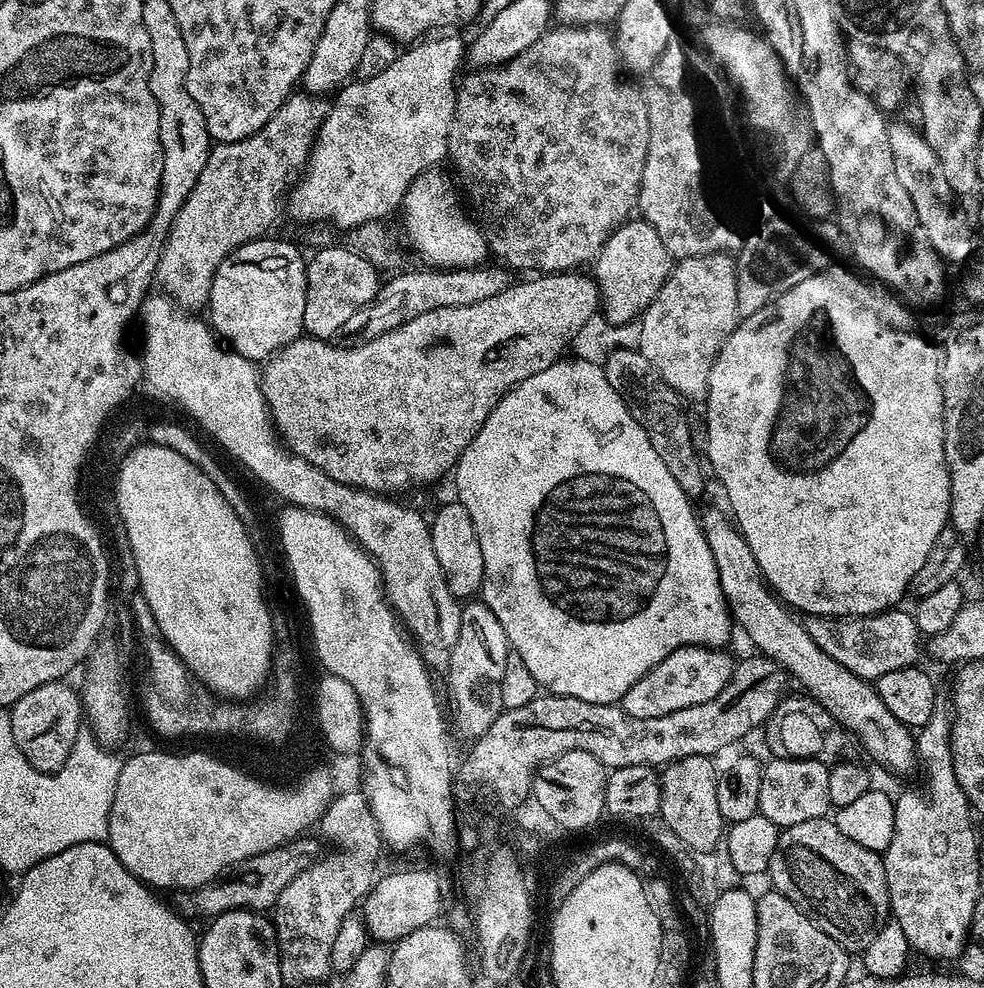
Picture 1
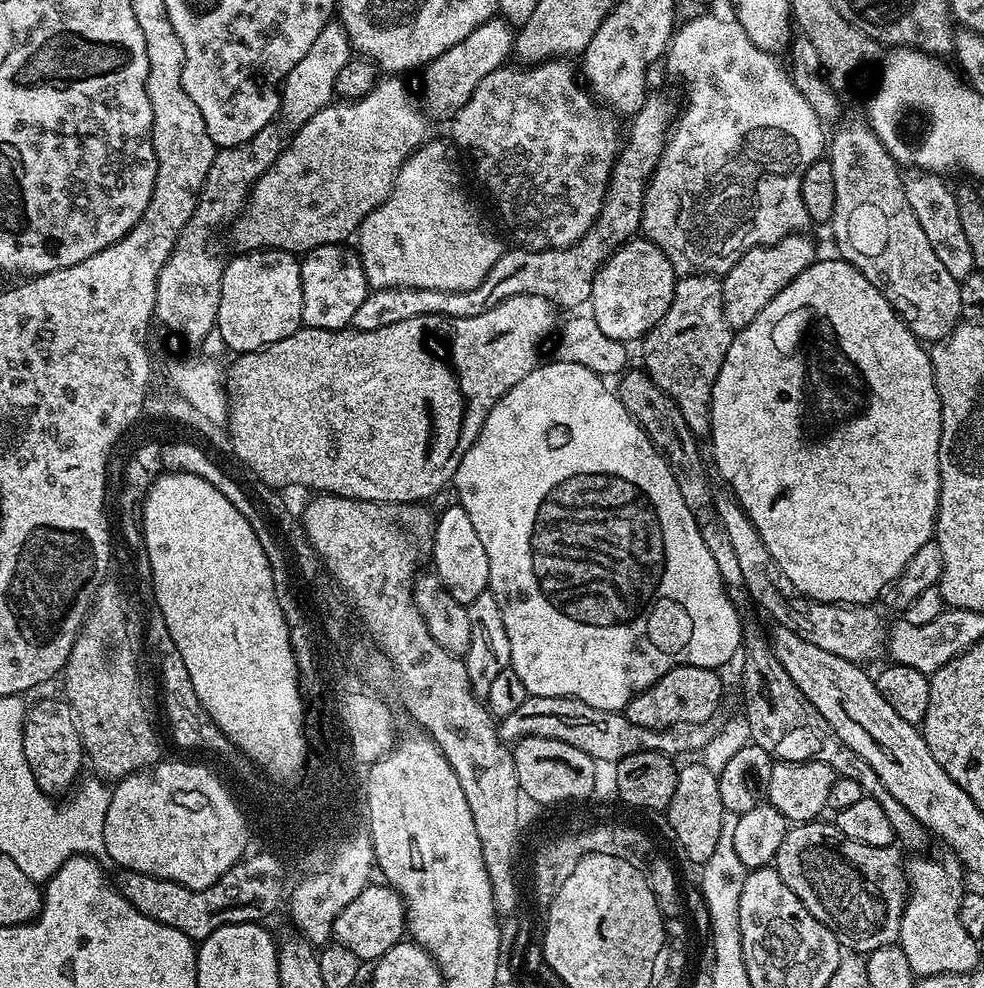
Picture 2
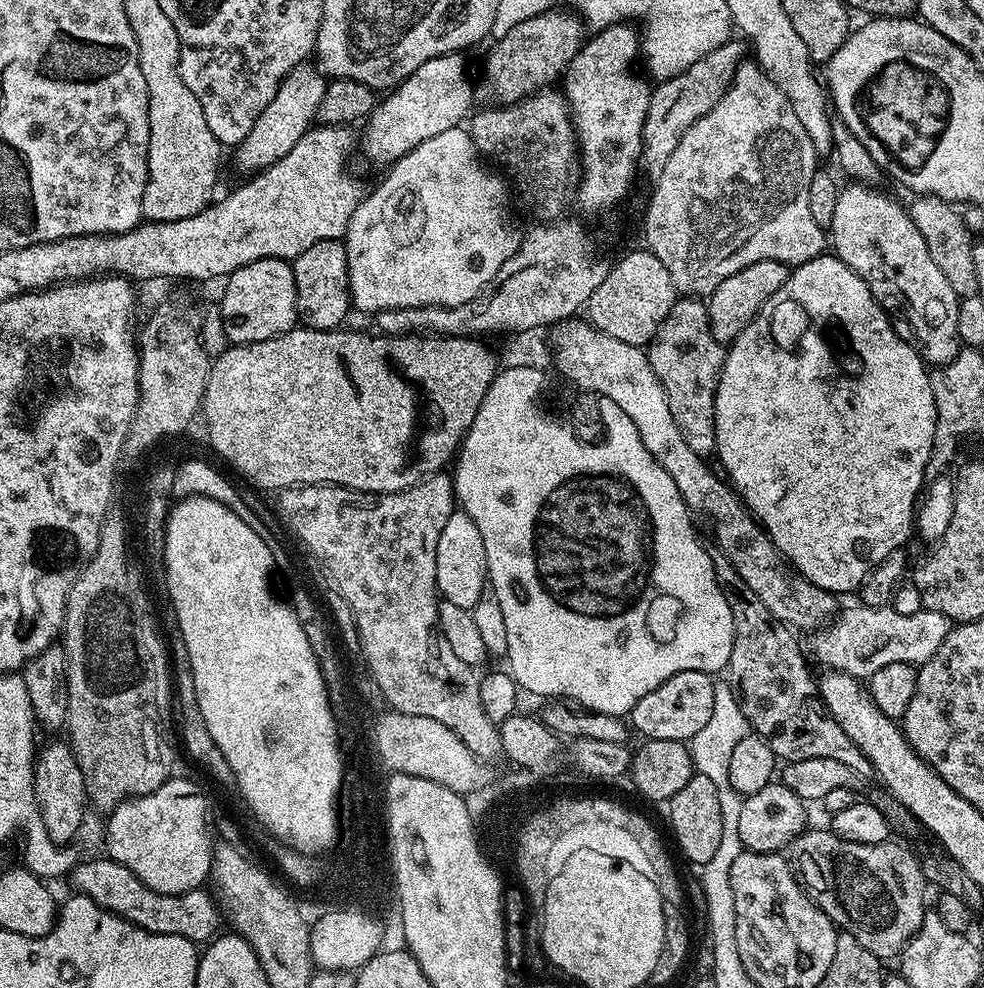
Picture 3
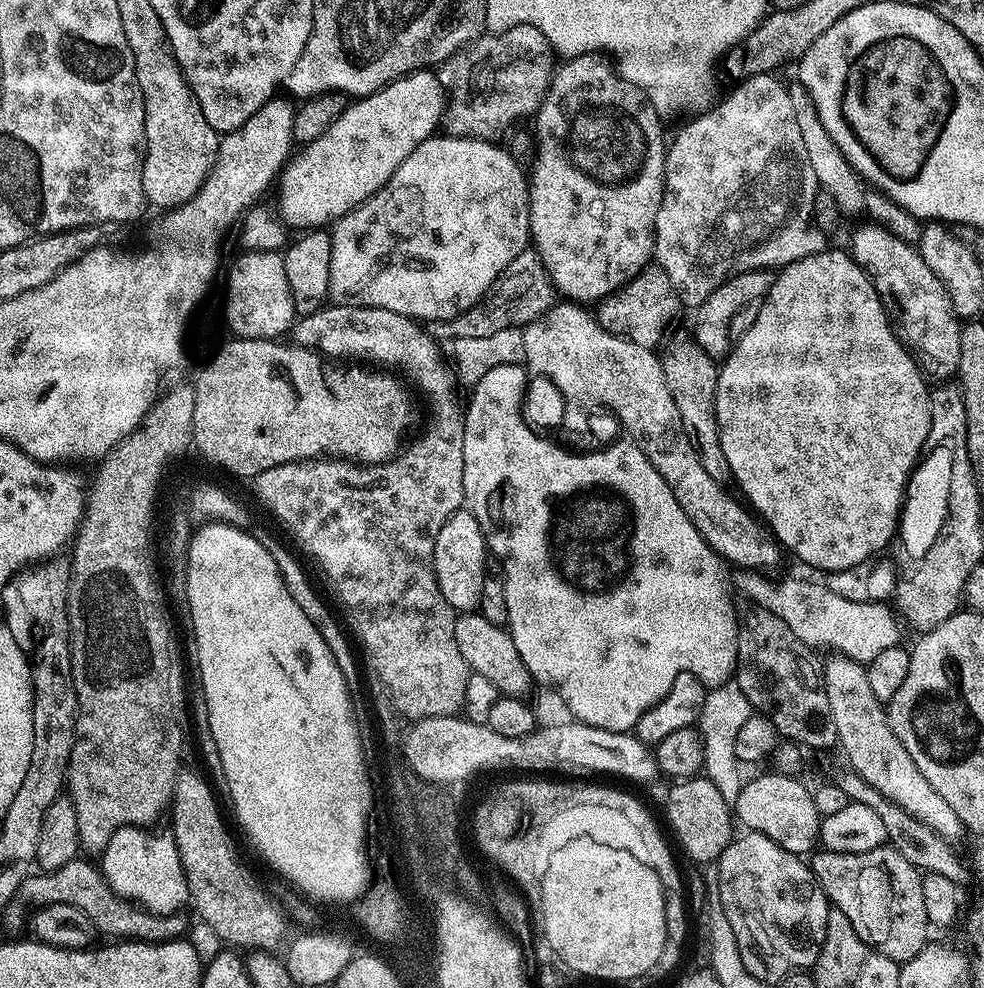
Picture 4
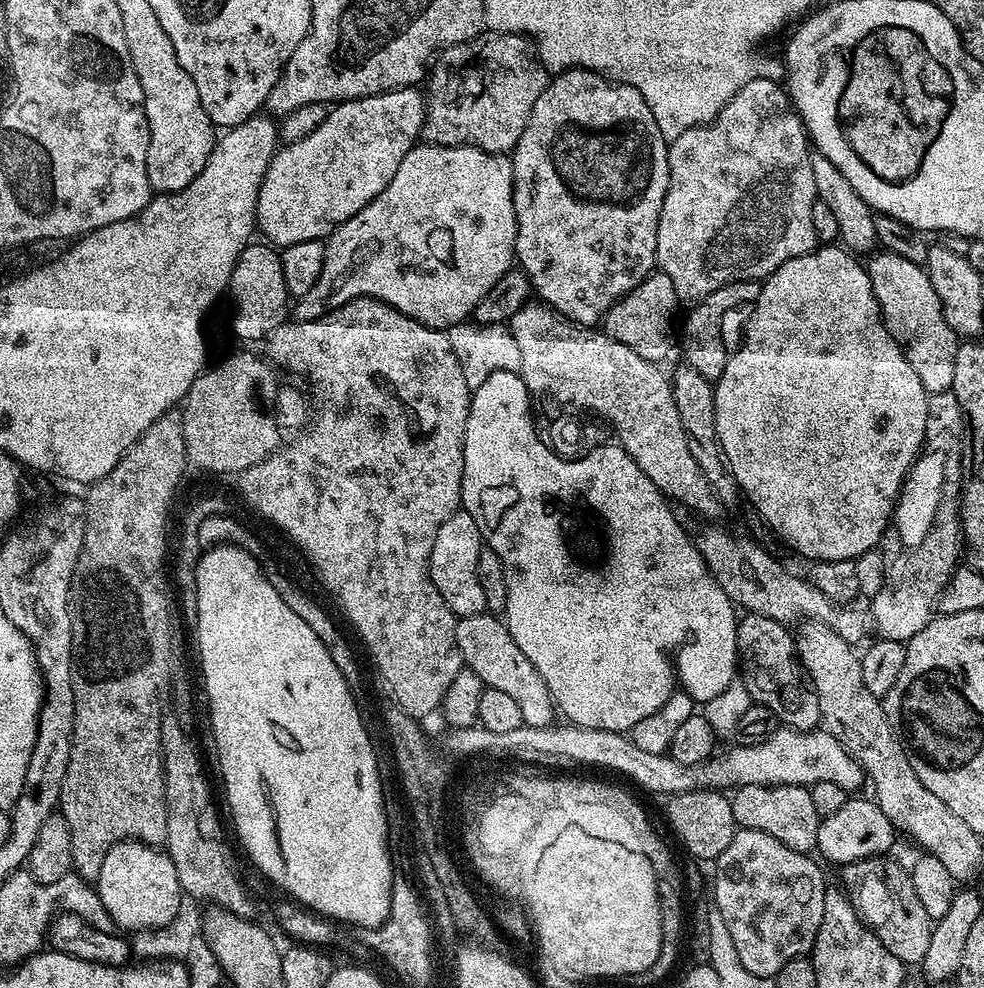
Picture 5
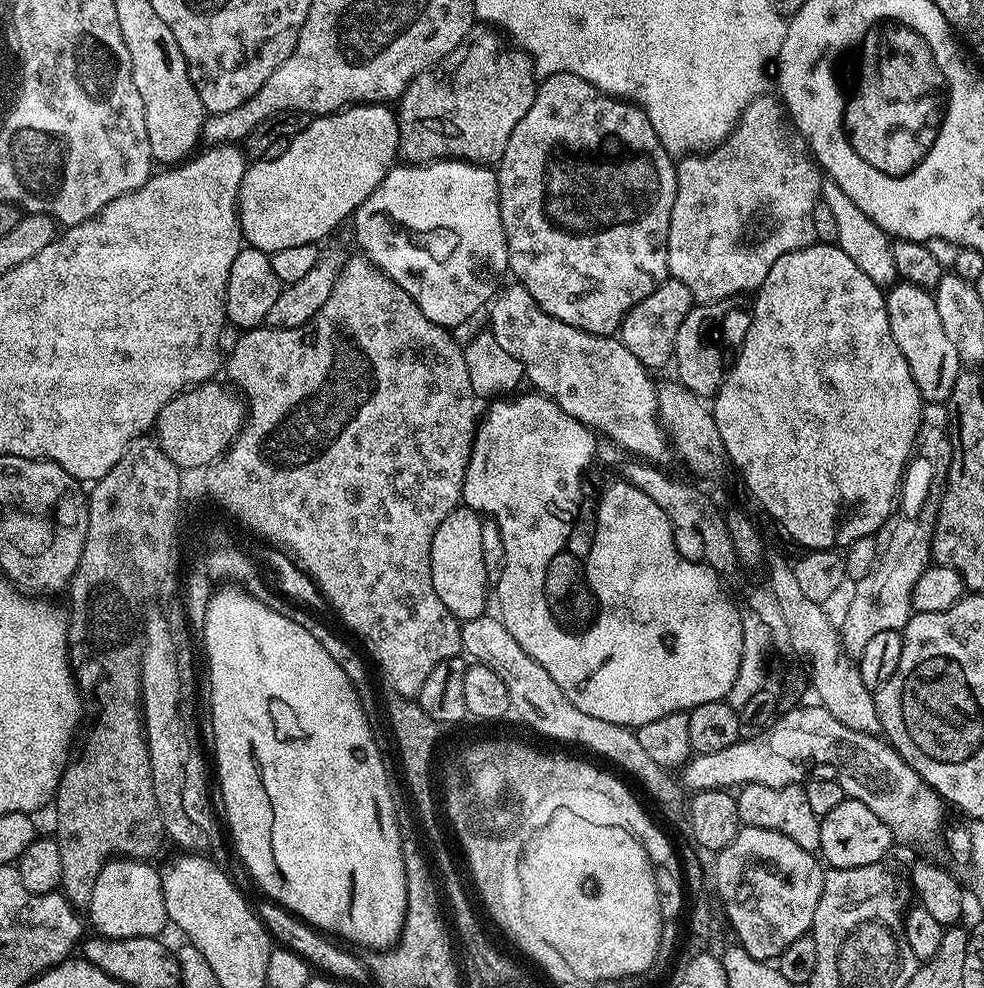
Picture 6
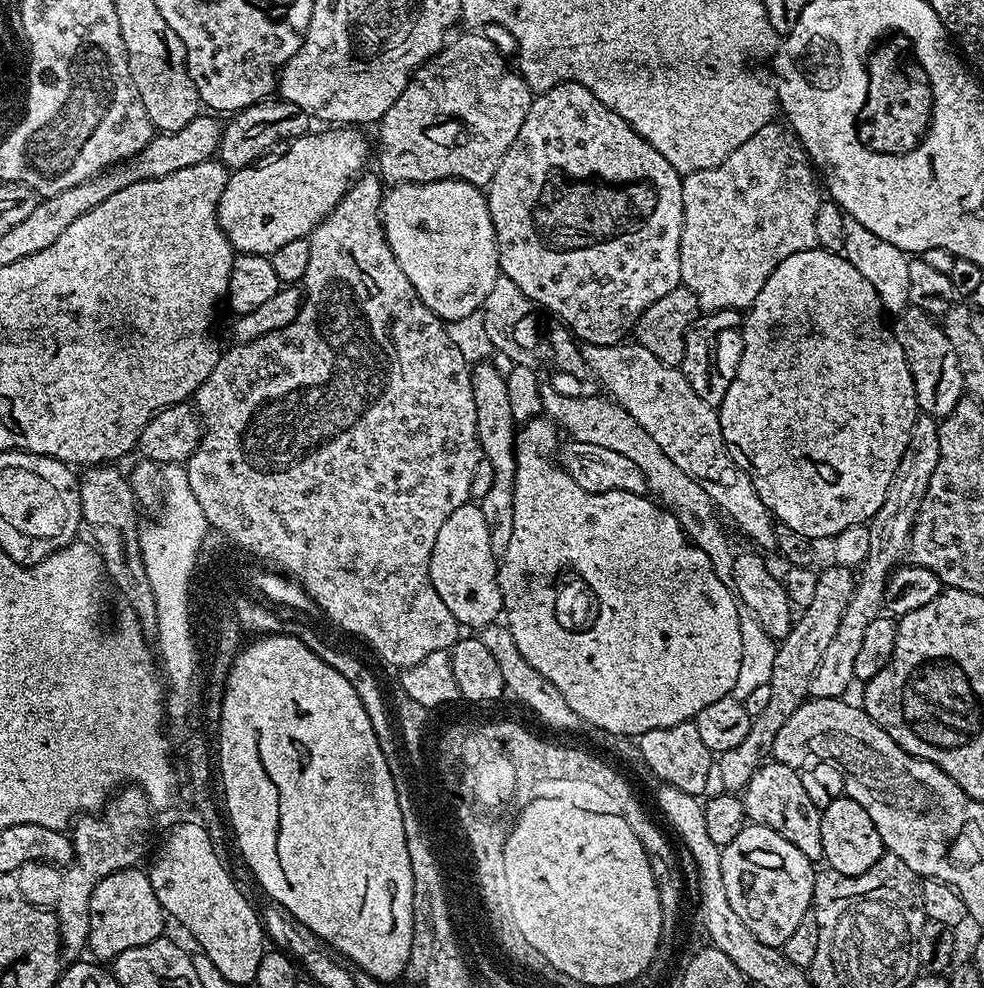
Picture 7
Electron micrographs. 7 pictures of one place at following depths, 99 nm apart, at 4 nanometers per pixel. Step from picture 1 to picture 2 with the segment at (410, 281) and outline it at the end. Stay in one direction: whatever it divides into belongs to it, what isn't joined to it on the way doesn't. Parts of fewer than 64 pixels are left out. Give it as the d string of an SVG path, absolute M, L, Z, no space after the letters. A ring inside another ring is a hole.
M656 94L646 97L643 106L631 117L629 124L632 125L629 128L627 125L626 143L621 147L616 165L612 168L602 210L590 230L577 244L571 244L569 248L551 248L545 252L531 252L528 248L513 247L505 251L504 255L498 258L498 262L494 262L490 274L486 274L483 282L465 292L425 288L378 288L369 291L362 306L358 306L358 314L354 314L351 327L357 328L359 332L369 332L375 328L390 326L399 320L419 316L474 318L474 314L482 314L482 310L493 308L511 296L541 296L557 309L576 310L579 309L576 308L579 304L587 305L592 299L592 283L596 271L626 241L633 239L641 231L644 195L660 161L673 120L674 108L672 112L672 104L666 97Z

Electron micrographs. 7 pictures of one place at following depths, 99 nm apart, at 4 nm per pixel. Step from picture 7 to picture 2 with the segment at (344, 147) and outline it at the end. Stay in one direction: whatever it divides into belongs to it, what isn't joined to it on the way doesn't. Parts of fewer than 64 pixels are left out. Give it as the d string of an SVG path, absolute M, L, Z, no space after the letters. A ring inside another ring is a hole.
M503 18L487 20L482 26L478 26L478 30L466 34L466 38L458 42L458 46L450 46L450 50L438 54L438 58L424 65L422 69L422 75L424 75L423 107L433 117L434 115L445 116L445 118L455 116L458 110L462 110L462 106L466 106L466 102L470 102L474 90L478 90L478 82L482 82L486 74L505 67L513 52L513 25Z

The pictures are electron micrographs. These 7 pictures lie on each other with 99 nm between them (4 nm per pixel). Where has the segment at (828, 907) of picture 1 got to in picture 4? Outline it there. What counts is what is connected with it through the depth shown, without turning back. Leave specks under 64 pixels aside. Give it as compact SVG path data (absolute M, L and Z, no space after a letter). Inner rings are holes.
M885 846L858 854L816 850L811 853L810 867L816 875L820 889L828 895L829 905L835 911L846 914L850 926L854 926L854 934L858 934L862 942L869 944L880 955L901 965L914 958L914 954L921 952L924 945L929 943L930 925L926 918L926 905L922 899L924 876L919 868L906 862L906 858L902 858L902 854L898 854L896 848Z

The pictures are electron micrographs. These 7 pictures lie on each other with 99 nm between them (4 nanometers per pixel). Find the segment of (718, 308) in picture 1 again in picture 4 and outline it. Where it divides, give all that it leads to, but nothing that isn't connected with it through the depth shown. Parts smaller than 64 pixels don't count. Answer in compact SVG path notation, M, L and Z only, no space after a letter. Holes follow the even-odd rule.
M691 335L670 340L663 345L665 348L660 356L660 365L662 374L666 378L666 386L670 386L670 398L674 398L674 406L678 406L678 418L682 418L682 430L686 430L686 438L690 438L690 446L694 446L702 470L706 470L710 478L721 482L727 481L732 471L726 462L726 454L722 454L722 442L718 434L717 361L712 360L710 354L706 354L706 350L702 350L702 346L698 346L698 342Z

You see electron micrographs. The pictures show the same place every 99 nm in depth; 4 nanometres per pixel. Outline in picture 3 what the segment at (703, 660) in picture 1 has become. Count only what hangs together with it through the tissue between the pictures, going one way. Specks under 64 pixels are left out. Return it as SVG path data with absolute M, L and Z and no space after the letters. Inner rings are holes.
M686 670L666 678L658 690L642 694L630 713L630 728L633 733L641 732L644 740L665 740L690 742L702 726L714 714L714 690L717 681L709 673L698 670Z

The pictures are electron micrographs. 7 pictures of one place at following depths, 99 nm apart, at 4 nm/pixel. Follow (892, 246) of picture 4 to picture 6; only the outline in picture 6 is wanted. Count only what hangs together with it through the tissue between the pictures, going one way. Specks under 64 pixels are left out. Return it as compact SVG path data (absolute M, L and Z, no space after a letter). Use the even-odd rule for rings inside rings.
M897 282L887 289L884 301L890 334L898 350L902 350L902 358L906 358L910 366L910 374L918 386L921 401L930 404L947 402L952 397L954 382L962 371L962 365L958 350L954 350L942 326L935 295L922 286Z

